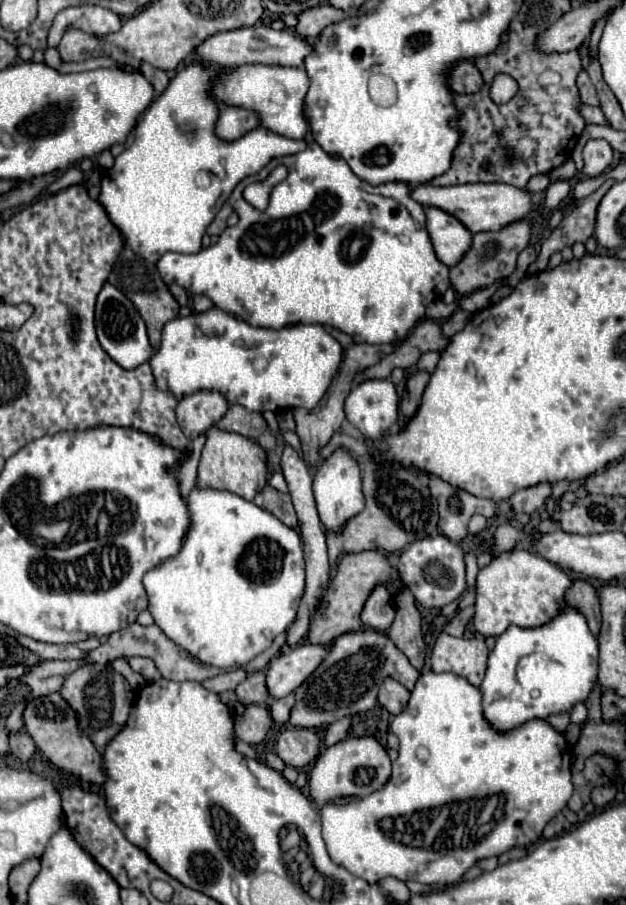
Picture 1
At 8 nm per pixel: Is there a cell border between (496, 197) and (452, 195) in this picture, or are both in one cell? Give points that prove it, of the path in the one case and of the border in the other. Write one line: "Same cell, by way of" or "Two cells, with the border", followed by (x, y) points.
Same cell, by way of (473, 193)

